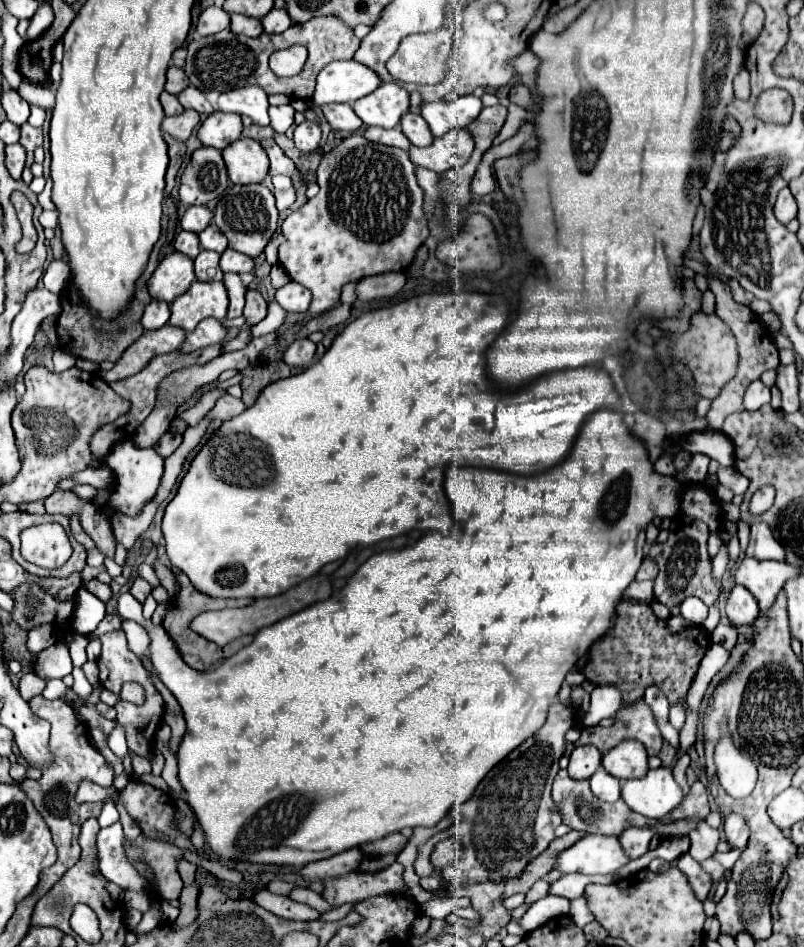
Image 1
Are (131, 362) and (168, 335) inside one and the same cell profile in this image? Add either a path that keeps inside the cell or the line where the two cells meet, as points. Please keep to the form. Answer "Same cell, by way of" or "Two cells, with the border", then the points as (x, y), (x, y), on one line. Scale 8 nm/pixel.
Same cell, by way of (146, 341)

